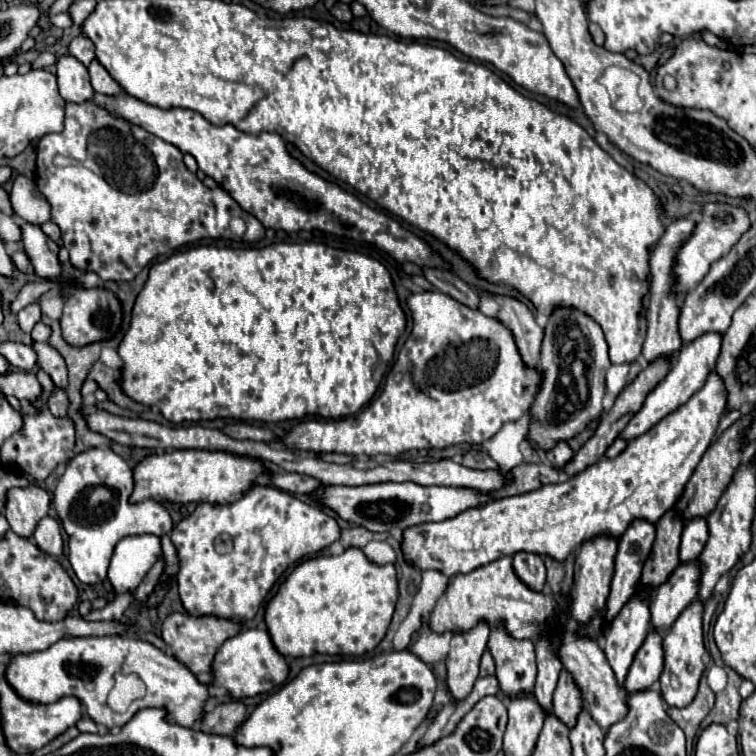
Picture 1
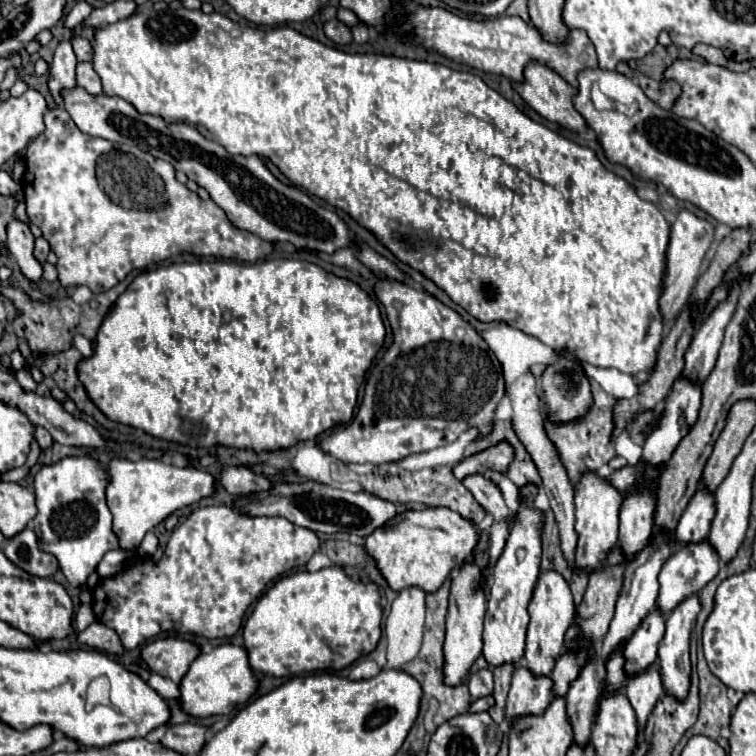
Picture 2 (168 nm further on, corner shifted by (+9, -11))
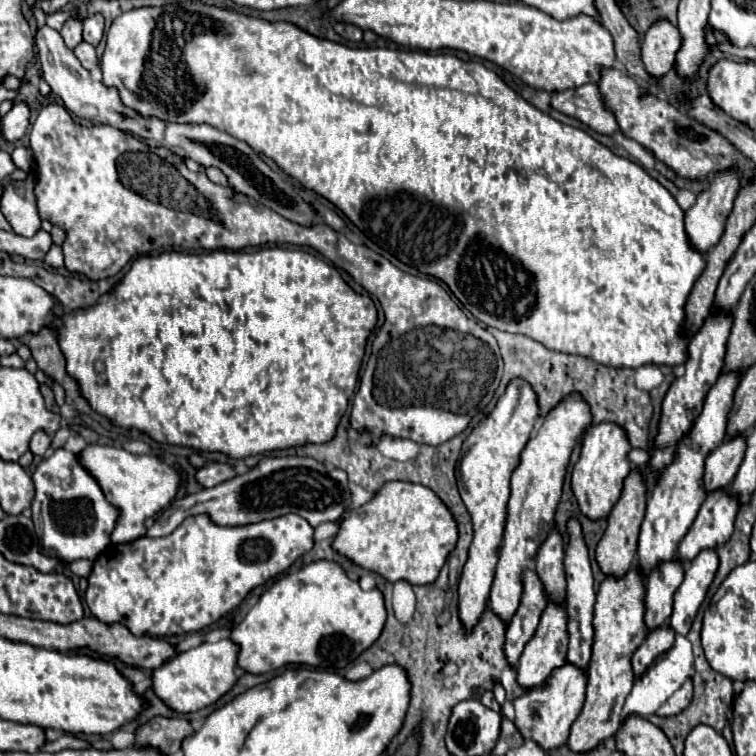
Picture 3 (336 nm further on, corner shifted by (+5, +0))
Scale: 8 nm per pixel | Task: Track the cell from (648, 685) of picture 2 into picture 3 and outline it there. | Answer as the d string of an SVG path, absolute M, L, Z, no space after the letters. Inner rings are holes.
M667 624L651 630L645 636L643 644L637 648L637 652L633 654L633 670L635 670L635 676L645 674L645 670L651 666L651 662L659 654L667 652L673 646L673 642L675 642L675 632Z

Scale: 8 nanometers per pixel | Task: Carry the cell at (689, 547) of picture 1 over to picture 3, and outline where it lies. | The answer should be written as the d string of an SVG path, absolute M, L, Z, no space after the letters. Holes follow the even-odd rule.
M745 436L721 442L705 460L705 476L703 476L705 490L713 492L733 482L743 456L745 456Z

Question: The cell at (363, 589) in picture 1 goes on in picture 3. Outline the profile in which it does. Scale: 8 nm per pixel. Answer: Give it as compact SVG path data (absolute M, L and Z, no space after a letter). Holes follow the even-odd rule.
M321 560L321 562L311 562L307 566L303 566L301 570L293 572L293 574L285 574L283 578L279 578L279 582L275 582L271 588L267 588L263 592L263 596L259 598L259 602L247 612L247 616L231 630L231 642L235 642L239 646L239 654L237 654L237 666L243 668L245 672L251 672L251 674L265 674L265 672L271 672L271 670L277 670L281 666L287 666L287 664L305 664L305 666L313 666L313 668L321 668L321 670L329 670L329 672L337 672L337 670L343 670L347 664L351 664L353 660L359 658L359 654L363 650L367 650L381 634L383 630L383 624L385 624L385 606L383 606L383 594L373 588L369 592L361 590L357 582L349 580L347 574L343 572L343 568L335 562L327 562L327 560Z

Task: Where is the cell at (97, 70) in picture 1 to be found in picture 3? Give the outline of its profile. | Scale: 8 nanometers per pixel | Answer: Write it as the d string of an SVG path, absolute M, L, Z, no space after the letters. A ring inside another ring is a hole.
M81 42L77 44L77 48L73 50L75 56L79 58L79 62L87 68L87 70L95 70L97 68L97 54L95 54L95 48L87 42Z

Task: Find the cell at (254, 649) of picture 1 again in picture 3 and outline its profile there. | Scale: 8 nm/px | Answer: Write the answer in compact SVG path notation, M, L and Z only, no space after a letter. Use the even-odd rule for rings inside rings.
M231 640L203 642L197 648L191 648L187 652L173 656L161 668L153 670L151 688L163 700L163 704L175 712L187 714L187 712L201 710L201 708L217 702L237 682L237 676L235 676L237 652L239 652L239 648Z

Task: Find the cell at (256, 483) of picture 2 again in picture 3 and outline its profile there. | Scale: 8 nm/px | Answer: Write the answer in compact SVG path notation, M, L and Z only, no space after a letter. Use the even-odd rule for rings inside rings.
M217 462L199 468L197 474L195 474L197 482L199 482L203 488L217 486L217 484L221 484L221 482L233 478L233 476L235 476L235 470L233 470L231 466L227 466L227 464L217 464Z

